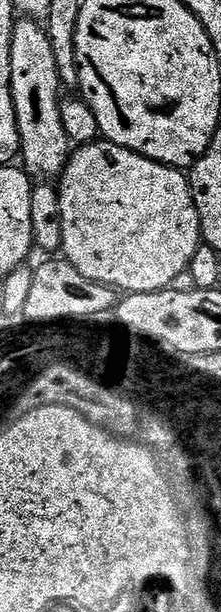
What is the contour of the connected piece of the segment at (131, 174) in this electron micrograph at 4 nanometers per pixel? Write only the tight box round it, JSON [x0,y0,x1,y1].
[56,141,202,293]

